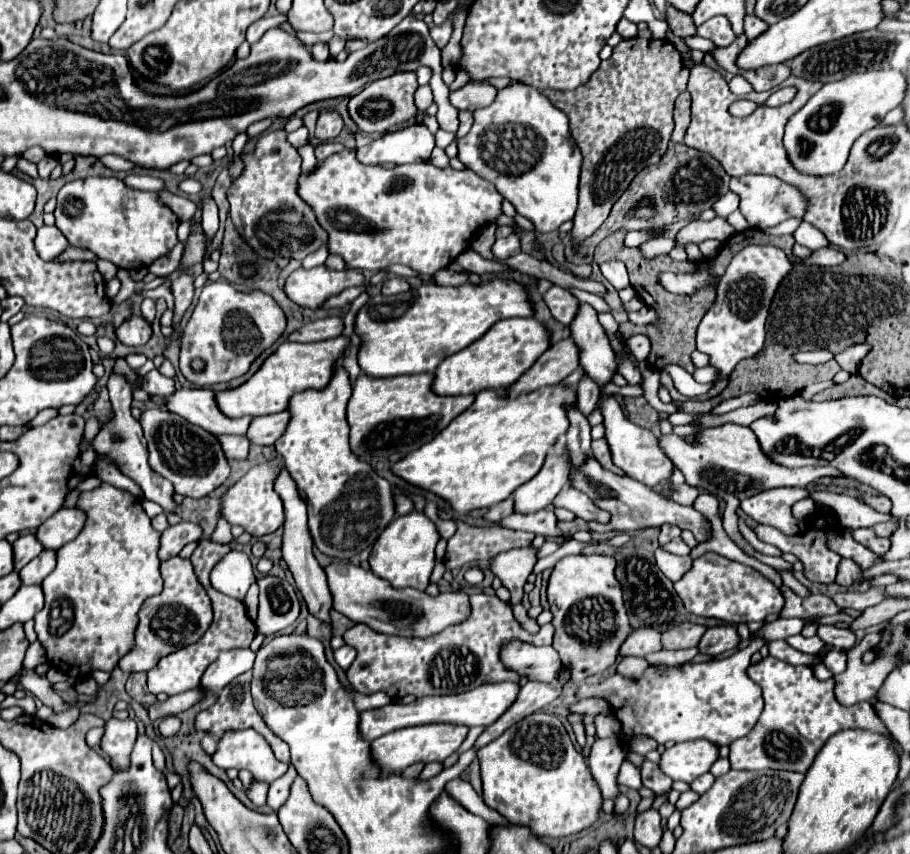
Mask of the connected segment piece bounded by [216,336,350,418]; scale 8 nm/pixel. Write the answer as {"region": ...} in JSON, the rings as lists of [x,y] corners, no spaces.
{"region":[[[332,338],[324,342],[312,344],[298,344],[298,342],[284,342],[278,346],[274,354],[270,354],[262,366],[238,388],[220,390],[216,392],[216,404],[220,412],[228,418],[240,416],[266,416],[286,410],[288,400],[294,392],[302,392],[306,388],[324,388],[330,382],[332,366],[340,358],[340,354],[348,348],[348,338]]]}

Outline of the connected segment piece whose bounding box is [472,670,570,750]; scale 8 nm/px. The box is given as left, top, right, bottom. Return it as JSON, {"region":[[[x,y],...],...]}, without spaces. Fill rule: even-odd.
{"region":[[[564,670],[558,686],[548,686],[548,684],[540,684],[540,682],[528,682],[526,686],[522,686],[520,688],[520,696],[516,696],[516,700],[512,702],[508,712],[504,712],[494,724],[486,726],[484,732],[478,736],[478,740],[474,742],[472,748],[480,750],[482,746],[486,746],[492,740],[496,740],[506,728],[510,728],[512,724],[520,722],[524,716],[534,714],[536,710],[542,710],[544,706],[548,706],[554,698],[560,696],[560,688],[568,680],[570,680],[570,674],[568,674],[568,670]]]}

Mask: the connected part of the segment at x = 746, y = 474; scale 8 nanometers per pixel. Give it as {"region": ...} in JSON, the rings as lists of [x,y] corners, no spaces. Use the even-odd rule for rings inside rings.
{"region":[[[732,422],[714,426],[714,428],[700,428],[694,434],[692,442],[688,442],[682,436],[676,436],[676,434],[662,434],[658,438],[658,444],[660,444],[662,452],[668,454],[672,464],[678,470],[682,470],[686,484],[706,490],[726,502],[728,516],[736,516],[734,512],[740,506],[740,502],[762,490],[778,488],[778,486],[802,486],[804,488],[822,476],[840,476],[840,472],[836,472],[836,468],[828,468],[828,466],[822,466],[822,468],[806,466],[806,468],[790,470],[790,468],[772,464],[762,454],[754,432],[748,426],[740,426],[740,424],[732,424]]]}

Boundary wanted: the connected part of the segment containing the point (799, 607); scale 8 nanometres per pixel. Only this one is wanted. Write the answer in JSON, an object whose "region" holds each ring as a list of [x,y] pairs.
{"region":[[[782,586],[780,590],[786,598],[786,604],[784,604],[780,616],[784,616],[784,618],[802,618],[806,622],[804,628],[802,628],[804,636],[814,636],[816,634],[816,628],[820,626],[818,620],[822,616],[838,614],[838,606],[834,604],[834,600],[824,596],[824,594],[814,594],[814,596],[808,596],[808,598],[800,598],[788,586]]]}

